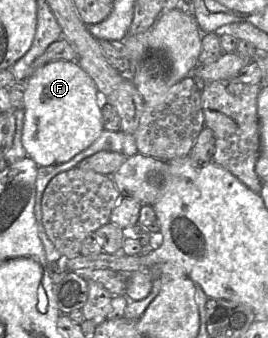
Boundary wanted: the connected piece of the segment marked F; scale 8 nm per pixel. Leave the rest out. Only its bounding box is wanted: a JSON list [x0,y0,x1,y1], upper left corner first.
[22,61,104,167]

